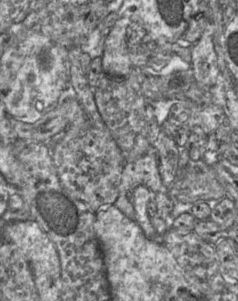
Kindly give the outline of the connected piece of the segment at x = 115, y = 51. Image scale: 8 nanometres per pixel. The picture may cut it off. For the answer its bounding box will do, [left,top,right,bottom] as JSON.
[101,18,133,77]

